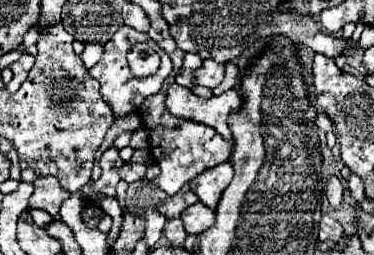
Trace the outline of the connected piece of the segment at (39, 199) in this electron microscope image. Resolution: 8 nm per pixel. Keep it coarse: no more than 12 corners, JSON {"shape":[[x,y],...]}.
{"shape":[[38,177],[29,208],[60,219],[60,205],[70,193],[56,177]]}

